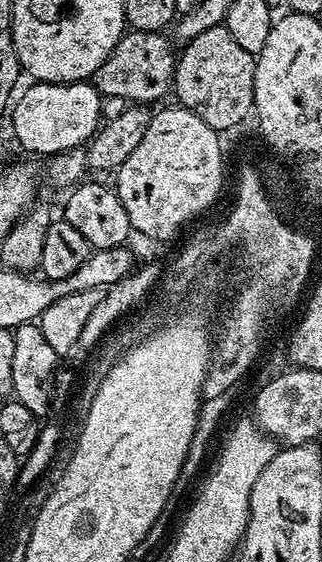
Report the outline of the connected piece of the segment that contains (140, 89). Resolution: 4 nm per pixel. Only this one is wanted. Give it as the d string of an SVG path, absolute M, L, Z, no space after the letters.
M133 30L127 31L121 38L120 42L116 47L112 50L112 54L108 54L108 58L104 58L104 62L100 62L100 66L97 70L95 70L93 77L92 77L92 83L94 86L94 89L98 91L99 96L103 98L109 98L111 96L114 100L126 100L122 102L129 102L131 105L134 106L150 106L150 103L153 102L153 100L158 100L161 98L162 95L165 94L165 92L169 93L171 91L173 82L174 82L174 65L176 63L176 48L174 52L174 48L172 45L170 45L170 40L168 37L166 37L166 34L163 34L162 32L135 32Z

